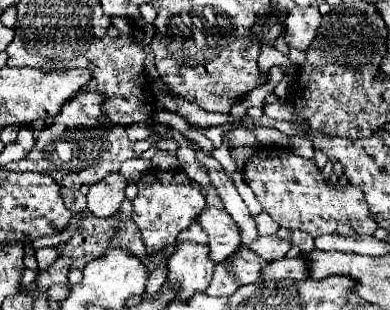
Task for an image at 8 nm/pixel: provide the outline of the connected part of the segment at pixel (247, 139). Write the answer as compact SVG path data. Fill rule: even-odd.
M235 129L235 131L229 131L223 135L223 139L227 141L227 145L231 149L237 149L237 147L251 147L257 143L255 135L251 129Z

